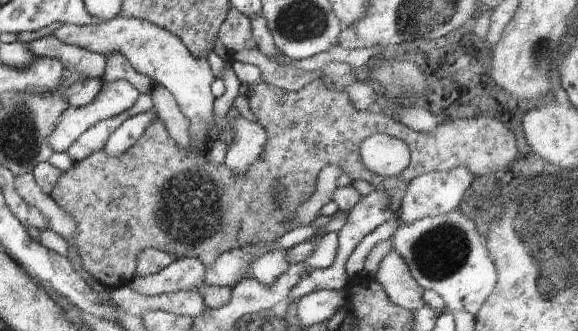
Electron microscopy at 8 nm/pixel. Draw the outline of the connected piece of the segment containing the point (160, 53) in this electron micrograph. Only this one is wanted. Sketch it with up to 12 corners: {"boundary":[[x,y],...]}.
{"boundary":[[119,16],[52,34],[106,60],[122,54],[165,86],[207,147],[232,141],[213,114],[214,74],[172,32]]}

